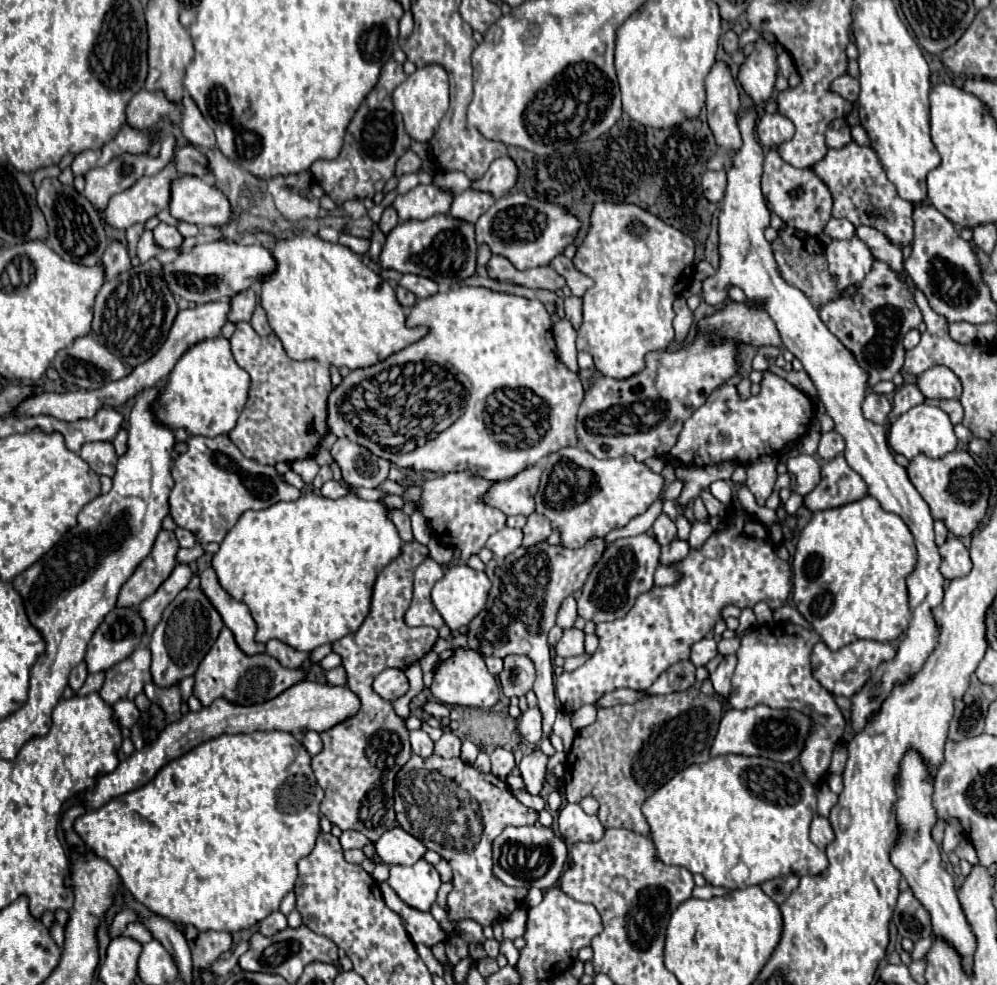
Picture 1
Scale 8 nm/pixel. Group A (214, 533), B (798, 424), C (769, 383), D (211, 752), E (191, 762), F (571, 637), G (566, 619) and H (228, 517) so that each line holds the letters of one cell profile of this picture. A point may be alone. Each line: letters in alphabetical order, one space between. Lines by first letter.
A H
B C
D E
F
G

